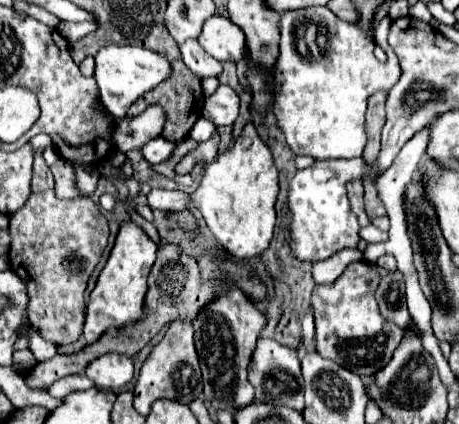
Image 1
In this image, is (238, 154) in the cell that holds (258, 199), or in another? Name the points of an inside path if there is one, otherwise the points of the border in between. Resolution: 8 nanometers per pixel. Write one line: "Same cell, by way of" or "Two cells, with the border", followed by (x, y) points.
Same cell, by way of (231, 184)

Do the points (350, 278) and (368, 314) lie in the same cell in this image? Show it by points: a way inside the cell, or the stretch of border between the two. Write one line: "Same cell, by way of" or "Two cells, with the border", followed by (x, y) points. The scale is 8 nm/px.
Same cell, by way of (347, 301)

